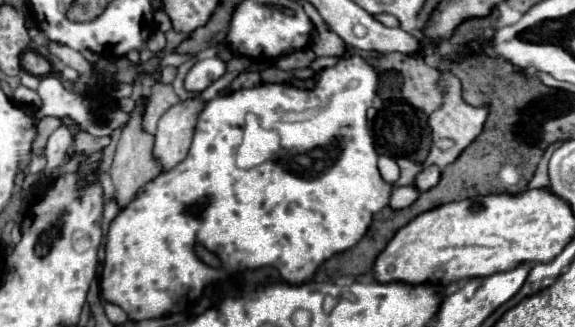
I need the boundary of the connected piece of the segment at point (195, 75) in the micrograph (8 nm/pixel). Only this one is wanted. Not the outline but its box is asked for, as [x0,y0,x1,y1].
[184,56,226,92]

